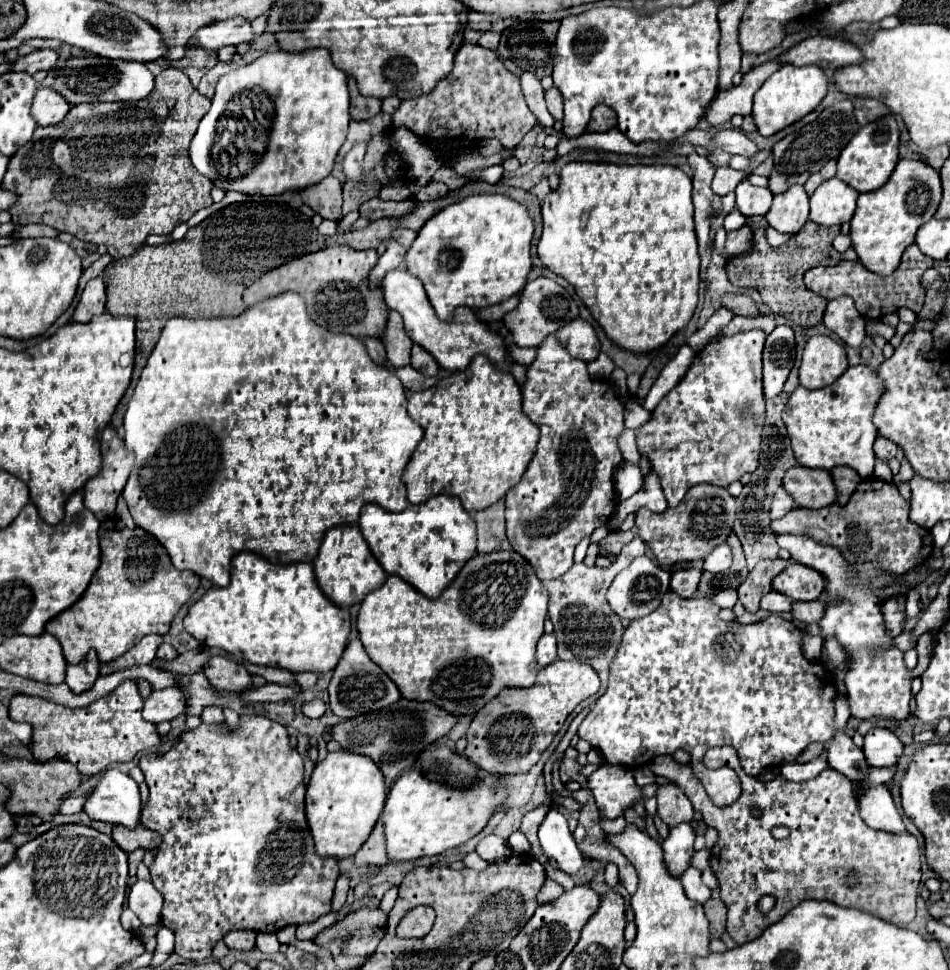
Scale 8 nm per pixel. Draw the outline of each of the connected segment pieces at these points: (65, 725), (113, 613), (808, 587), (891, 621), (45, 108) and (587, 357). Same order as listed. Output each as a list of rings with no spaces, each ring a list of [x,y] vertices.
[[[124,680],[114,692],[96,700],[88,708],[66,708],[48,702],[38,696],[16,694],[10,700],[8,714],[14,722],[32,724],[30,752],[36,760],[46,762],[50,758],[60,758],[72,762],[80,774],[94,776],[108,768],[110,764],[130,762],[138,752],[152,748],[160,742],[156,726],[142,718],[144,700],[138,694],[134,680]]]
[[[114,518],[106,520],[100,526],[100,550],[104,550],[102,564],[92,576],[86,592],[80,596],[76,604],[72,604],[68,610],[60,612],[56,618],[52,618],[46,624],[46,632],[50,632],[62,644],[64,658],[68,664],[78,664],[86,656],[88,650],[96,650],[100,662],[110,662],[118,658],[120,654],[128,652],[140,638],[148,634],[164,636],[170,628],[172,618],[178,614],[184,602],[192,598],[192,594],[198,590],[200,578],[190,570],[176,570],[164,546],[142,528],[130,530]]]
[[[790,560],[786,570],[772,580],[772,588],[794,602],[818,600],[824,590],[824,578],[816,570]]]
[[[904,594],[892,596],[882,604],[886,630],[888,630],[888,636],[892,636],[892,638],[896,638],[904,630],[904,622],[906,622],[904,608],[906,608],[906,596]]]
[[[40,88],[32,102],[32,116],[36,116],[36,122],[40,126],[58,124],[64,120],[70,108],[72,104],[62,98],[60,92],[56,92],[54,88]]]
[[[576,318],[574,322],[562,326],[562,330],[556,332],[556,338],[560,338],[564,346],[568,346],[568,352],[574,358],[580,358],[584,362],[590,362],[600,354],[600,342],[596,338],[596,332],[582,318]]]

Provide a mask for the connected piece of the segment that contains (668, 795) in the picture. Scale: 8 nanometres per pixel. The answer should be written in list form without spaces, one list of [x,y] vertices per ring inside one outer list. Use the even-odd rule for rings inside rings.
[[[664,784],[658,786],[656,792],[656,800],[658,800],[658,816],[672,828],[680,822],[692,820],[694,808],[692,802],[688,800],[688,796],[684,794],[682,788],[678,788],[676,784]]]

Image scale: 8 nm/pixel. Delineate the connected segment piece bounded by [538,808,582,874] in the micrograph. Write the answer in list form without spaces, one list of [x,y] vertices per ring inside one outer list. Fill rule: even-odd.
[[[552,808],[538,830],[540,848],[546,858],[554,858],[566,874],[576,872],[582,866],[582,854],[574,842],[574,836],[568,828],[566,818]]]

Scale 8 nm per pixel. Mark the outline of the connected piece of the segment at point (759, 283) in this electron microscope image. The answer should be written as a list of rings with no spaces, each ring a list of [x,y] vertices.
[[[806,222],[804,228],[794,234],[784,248],[784,252],[778,252],[778,248],[772,248],[766,240],[766,230],[758,228],[754,230],[754,242],[750,252],[742,256],[734,256],[728,260],[726,270],[728,270],[728,280],[734,286],[746,286],[754,288],[760,292],[762,302],[772,310],[772,314],[782,316],[790,320],[796,326],[810,328],[822,322],[822,314],[826,310],[826,300],[812,294],[804,282],[802,276],[808,268],[824,264],[824,266],[836,266],[840,262],[840,254],[834,252],[832,240],[834,236],[840,234],[840,226],[820,226],[816,222]]]

